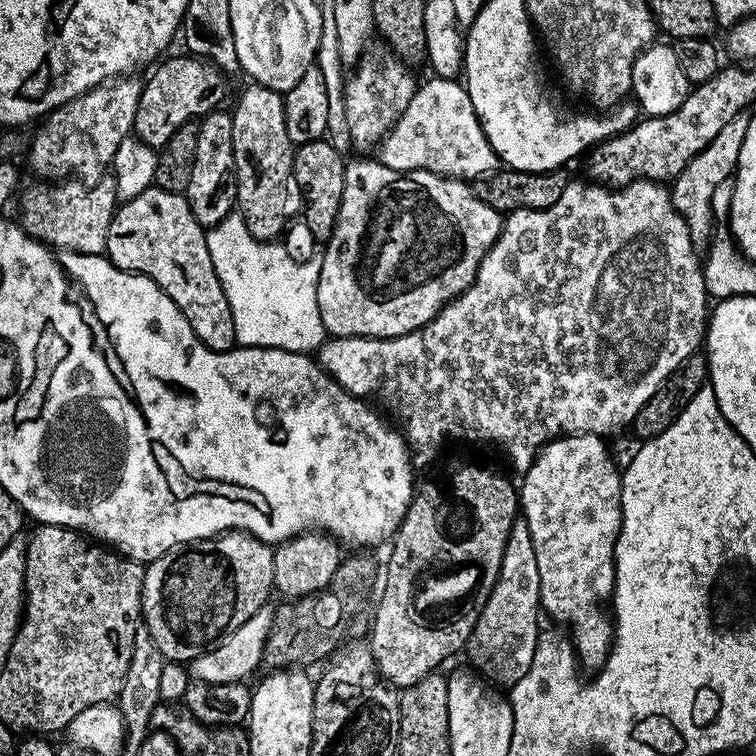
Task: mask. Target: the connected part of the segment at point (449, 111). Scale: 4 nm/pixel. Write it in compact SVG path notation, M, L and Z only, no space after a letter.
M431 78L419 85L406 110L398 118L398 122L388 135L381 139L378 145L378 159L390 170L395 172L433 172L439 176L458 178L463 175L462 157L470 162L478 164L484 170L488 164L497 163L496 152L490 146L486 134L480 125L478 114L474 110L474 102L470 102L470 94L463 83L456 80L441 80Z

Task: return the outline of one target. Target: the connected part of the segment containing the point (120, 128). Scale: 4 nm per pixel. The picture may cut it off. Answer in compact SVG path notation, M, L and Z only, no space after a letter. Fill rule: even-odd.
M113 78L97 88L91 88L86 94L66 102L62 107L54 109L43 117L40 129L32 132L32 148L27 154L26 164L32 167L36 178L43 178L48 182L59 182L65 178L75 178L91 186L109 171L114 150L122 146L126 137L133 135L134 114L138 114L138 98L144 89L138 79Z

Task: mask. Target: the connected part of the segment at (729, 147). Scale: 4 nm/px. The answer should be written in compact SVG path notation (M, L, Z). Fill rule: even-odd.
M747 111L738 113L734 118L730 118L730 122L726 122L726 126L722 126L722 130L715 136L714 142L710 142L710 146L706 146L706 150L702 150L696 155L691 162L682 170L682 174L677 176L671 185L672 204L676 208L679 216L683 216L688 223L688 233L693 244L697 249L704 250L709 247L709 243L714 235L714 219L712 215L712 204L715 198L715 192L720 190L726 184L726 181L735 173L736 163L738 162L738 154L742 150L742 142L746 142L746 130L748 129Z

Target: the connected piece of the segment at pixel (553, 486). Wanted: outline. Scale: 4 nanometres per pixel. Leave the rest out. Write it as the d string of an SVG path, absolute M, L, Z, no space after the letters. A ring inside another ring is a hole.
M582 434L581 436L560 436L556 440L550 440L536 454L536 460L528 467L528 471L523 473L521 483L518 488L518 504L522 509L522 516L529 523L530 538L533 539L534 553L538 564L538 577L541 578L540 607L546 613L549 612L556 620L568 620L567 631L573 648L576 650L576 659L581 665L584 664L593 670L603 668L609 652L612 650L614 639L614 620L606 611L606 601L611 597L612 588L616 585L616 539L620 533L620 477L621 473L616 472L616 464L612 461L612 456L608 453L608 448L601 437L594 434Z

